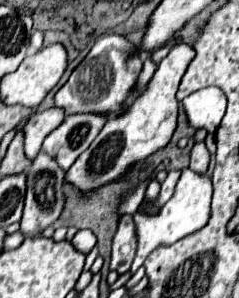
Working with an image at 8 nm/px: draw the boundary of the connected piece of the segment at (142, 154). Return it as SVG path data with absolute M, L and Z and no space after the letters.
M177 44L169 50L169 54L159 62L153 78L149 80L145 92L133 102L131 110L115 120L107 120L103 130L91 142L91 146L75 160L75 164L67 170L65 182L75 186L81 194L89 194L99 186L119 180L129 168L137 162L143 162L157 150L165 148L177 128L177 108L179 102L175 98L177 86L183 78L183 70L191 62L193 48L189 44Z

